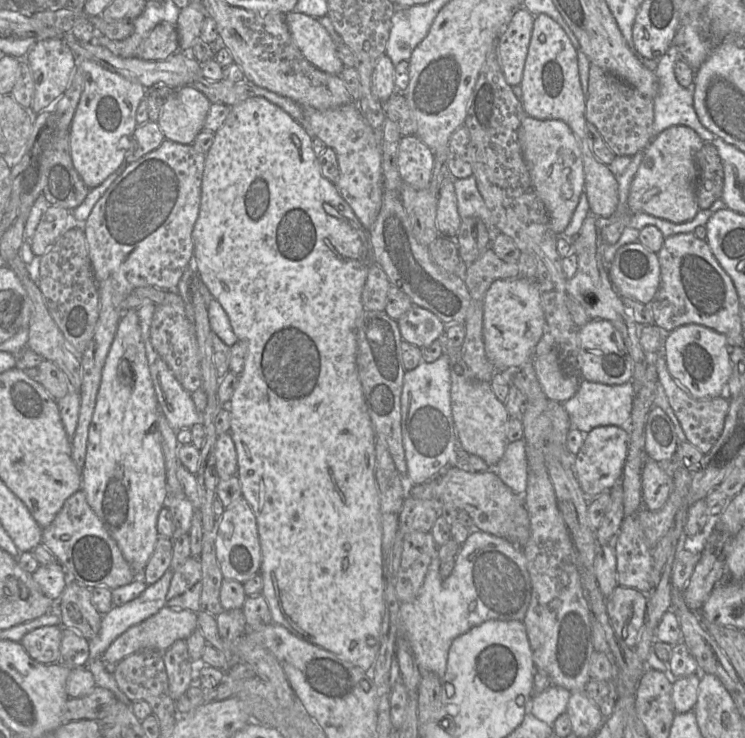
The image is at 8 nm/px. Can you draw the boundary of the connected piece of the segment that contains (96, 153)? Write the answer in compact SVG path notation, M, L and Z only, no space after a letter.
M76 57L76 66L82 69L84 86L70 127L70 152L75 170L85 185L93 189L124 162L130 136L138 125L136 111L147 89L94 61Z

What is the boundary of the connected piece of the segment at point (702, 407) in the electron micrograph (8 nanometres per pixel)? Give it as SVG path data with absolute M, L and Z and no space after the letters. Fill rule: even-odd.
M664 352L657 355L649 355L656 366L658 380L663 387L668 401L680 422L687 441L697 447L703 454L709 452L722 433L725 418L729 410L729 397L723 395L710 399L695 399L672 377L670 374Z

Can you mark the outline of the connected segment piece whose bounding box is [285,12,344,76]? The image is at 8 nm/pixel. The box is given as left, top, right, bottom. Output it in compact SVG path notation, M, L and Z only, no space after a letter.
M290 12L285 15L285 22L293 41L313 66L341 76L344 65L338 56L337 46L316 18Z

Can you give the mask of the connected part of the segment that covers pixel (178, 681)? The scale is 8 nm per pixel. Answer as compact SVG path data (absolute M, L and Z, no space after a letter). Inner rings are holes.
M176 640L163 653L169 682L169 692L174 701L194 684L193 662L191 662L186 640Z

